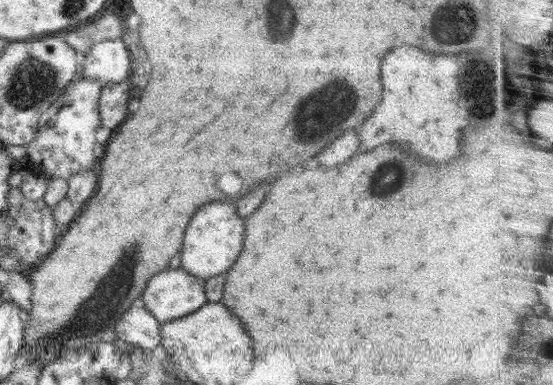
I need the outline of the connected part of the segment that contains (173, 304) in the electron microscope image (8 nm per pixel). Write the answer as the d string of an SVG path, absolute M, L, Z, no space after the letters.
M168 268L149 279L147 287L139 295L138 303L145 306L160 322L177 319L192 314L207 303L205 281L206 279L199 278L195 274L189 274L185 268Z

